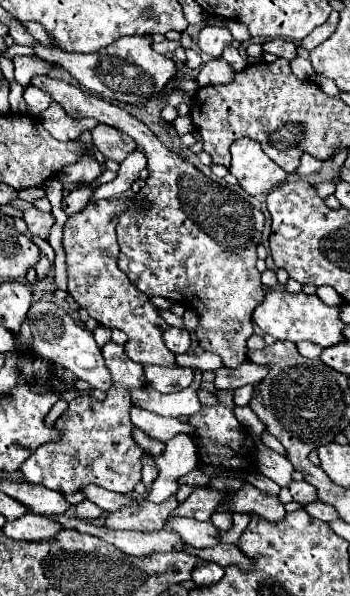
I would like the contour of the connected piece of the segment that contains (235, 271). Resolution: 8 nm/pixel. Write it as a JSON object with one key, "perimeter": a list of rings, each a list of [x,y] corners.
{"perimeter":[[[47,75],[33,77],[31,85],[49,93],[69,117],[93,117],[135,139],[137,149],[147,157],[149,171],[147,185],[139,191],[139,197],[145,197],[151,207],[119,213],[119,269],[141,293],[159,295],[193,309],[199,315],[195,331],[199,347],[217,353],[225,367],[237,369],[247,359],[245,341],[253,335],[251,313],[265,297],[259,281],[261,273],[255,267],[255,249],[263,235],[263,213],[169,151],[145,123],[125,109]]]}

